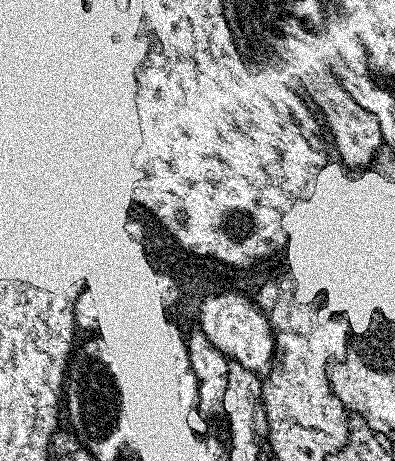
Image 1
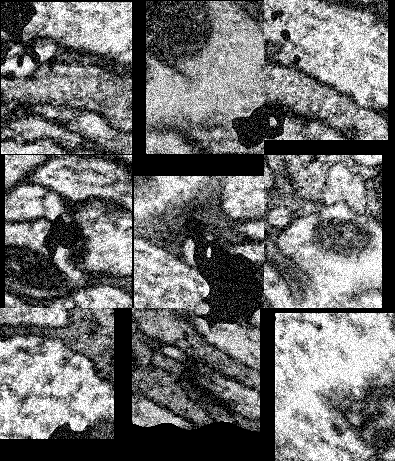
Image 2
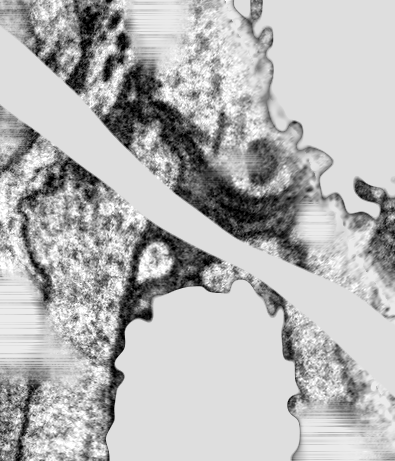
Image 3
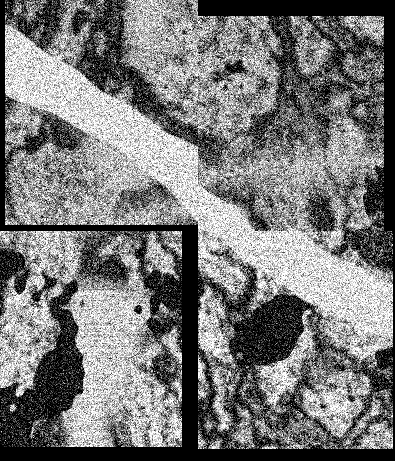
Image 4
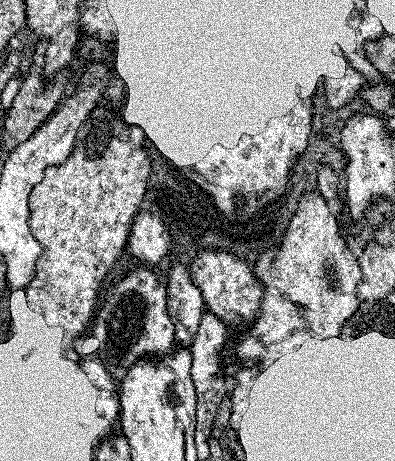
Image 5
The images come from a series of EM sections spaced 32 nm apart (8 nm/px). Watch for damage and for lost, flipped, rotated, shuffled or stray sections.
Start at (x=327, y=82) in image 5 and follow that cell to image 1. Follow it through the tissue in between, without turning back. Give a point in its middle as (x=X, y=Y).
(x=357, y=132)

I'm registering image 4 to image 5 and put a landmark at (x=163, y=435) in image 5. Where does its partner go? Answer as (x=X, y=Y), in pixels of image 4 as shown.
(x=153, y=415)

